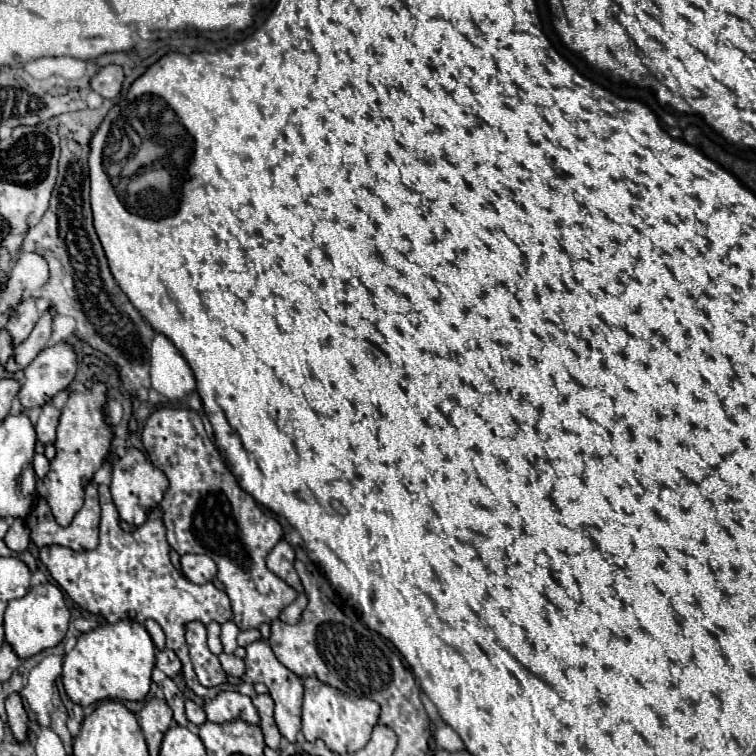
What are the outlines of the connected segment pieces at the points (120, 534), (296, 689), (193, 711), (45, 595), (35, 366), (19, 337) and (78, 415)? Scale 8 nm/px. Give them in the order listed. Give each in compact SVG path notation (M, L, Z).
M106 485L98 487L98 495L100 495L100 507L102 507L102 519L100 519L100 543L94 551L86 551L86 553L76 553L70 551L66 547L42 547L40 549L40 559L42 563L48 567L50 575L54 577L54 581L84 609L90 611L92 615L102 617L108 623L116 623L118 619L124 621L124 617L128 615L130 619L142 623L146 619L154 619L166 633L166 647L170 647L182 661L182 673L186 685L200 695L202 699L212 699L220 693L220 689L208 689L202 687L196 679L196 673L188 656L188 647L186 647L186 625L192 621L200 621L202 625L210 625L212 621L216 623L226 623L232 619L232 609L230 609L230 601L228 595L224 591L218 591L214 585L194 585L190 581L186 581L180 571L172 565L170 561L170 545L166 543L166 531L164 531L164 523L162 519L152 513L150 519L140 525L134 533L126 533L120 529L118 525L118 511L112 503L110 497L110 489Z
M256 641L256 643L250 643L246 647L246 657L244 657L244 663L246 663L246 673L244 673L244 681L250 681L250 683L264 683L270 691L270 697L274 699L276 703L276 709L274 709L274 719L278 723L278 729L280 733L290 741L290 743L296 743L296 735L302 727L302 683L300 679L290 671L286 669L272 653L272 649L264 643L264 641Z
M186 701L186 717L188 717L188 721L192 723L192 725L196 725L196 727L200 727L200 725L204 725L208 719L206 719L206 713L204 713L204 709L202 707L198 707L194 701Z
M42 583L32 587L26 597L8 603L8 609L4 613L6 643L24 661L44 649L56 647L64 639L68 623L70 623L70 611L64 603L62 591L52 583Z
M58 343L50 349L44 349L24 369L26 381L22 383L18 393L24 411L42 407L58 391L68 389L74 375L76 375L76 353L70 345Z
M26 299L22 301L16 311L12 313L10 321L6 323L6 331L12 337L12 345L18 347L22 341L28 339L30 331L34 329L34 317L38 317L36 313L36 301L34 299Z
M94 383L84 393L70 393L66 407L60 415L58 437L54 441L56 457L50 461L50 471L44 479L38 481L38 495L50 505L52 515L58 525L68 527L74 515L84 505L84 489L92 481L94 473L102 467L106 453L110 449L112 433L102 417L106 387L102 383Z

